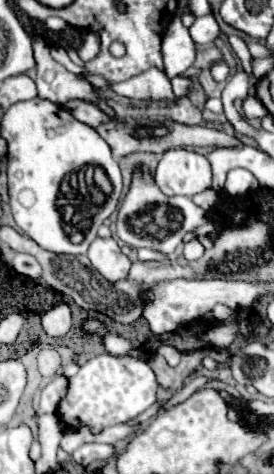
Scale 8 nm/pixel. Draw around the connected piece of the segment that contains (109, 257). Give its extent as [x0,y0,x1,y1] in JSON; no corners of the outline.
[88,238,132,282]

